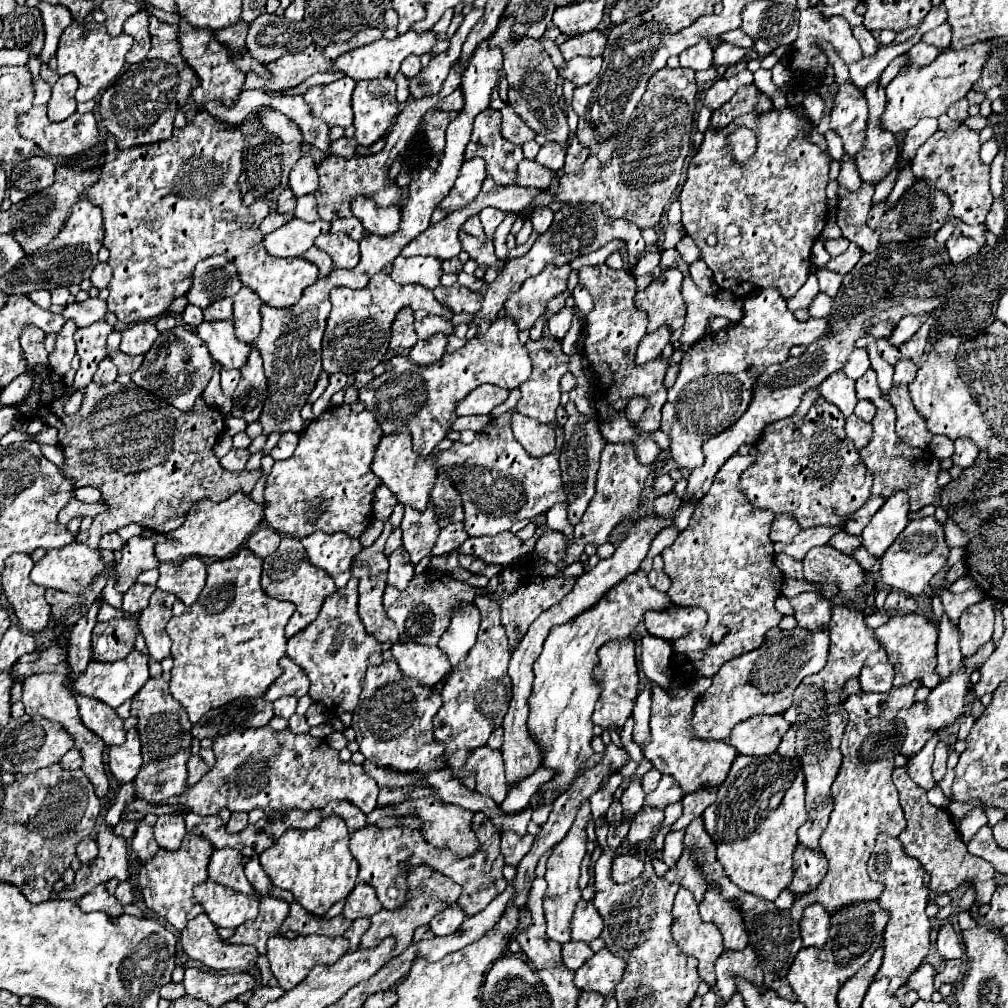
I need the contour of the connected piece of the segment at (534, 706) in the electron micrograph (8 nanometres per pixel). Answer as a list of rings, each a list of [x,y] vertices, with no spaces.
[[[639,570],[617,582],[593,608],[587,608],[571,622],[551,628],[543,644],[543,652],[533,664],[535,682],[529,698],[531,712],[527,728],[543,752],[543,766],[555,770],[557,774],[551,782],[541,786],[537,794],[571,784],[583,764],[593,756],[591,714],[601,694],[601,688],[595,684],[593,676],[593,668],[597,666],[597,650],[609,640],[629,638],[643,622],[643,614],[647,610],[667,610],[671,606],[671,598],[665,592],[649,586],[647,574]]]

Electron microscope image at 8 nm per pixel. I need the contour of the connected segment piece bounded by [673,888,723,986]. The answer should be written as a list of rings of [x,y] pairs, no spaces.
[[[681,888],[675,896],[675,906],[673,906],[673,938],[677,940],[677,944],[681,946],[681,950],[689,956],[695,956],[699,960],[699,976],[713,986],[715,984],[715,972],[713,972],[713,964],[715,960],[723,954],[723,938],[719,928],[713,922],[703,922],[699,918],[699,904],[693,898],[693,894],[687,888]]]

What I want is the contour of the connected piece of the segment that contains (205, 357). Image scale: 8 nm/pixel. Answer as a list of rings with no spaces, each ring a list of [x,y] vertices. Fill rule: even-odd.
[[[175,326],[159,334],[159,338],[145,354],[141,368],[131,378],[137,386],[149,390],[151,394],[165,400],[167,404],[173,404],[181,412],[189,412],[197,396],[201,396],[203,390],[207,388],[213,376],[213,370],[215,370],[215,364],[209,356],[209,350],[205,348],[205,342],[193,330],[187,330],[185,326]]]

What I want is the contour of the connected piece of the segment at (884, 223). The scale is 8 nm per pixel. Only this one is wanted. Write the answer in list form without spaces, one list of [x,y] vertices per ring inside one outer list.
[[[917,178],[917,184],[913,184],[913,192],[905,192],[893,208],[889,204],[879,202],[871,208],[867,224],[881,234],[881,242],[905,242],[905,240],[917,240],[921,236],[933,236],[937,230],[945,224],[947,216],[951,212],[949,198],[945,192],[937,192],[925,184],[925,180]]]

